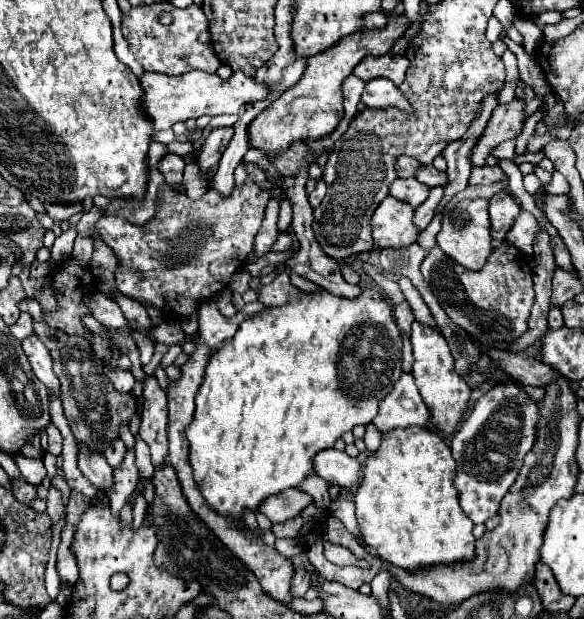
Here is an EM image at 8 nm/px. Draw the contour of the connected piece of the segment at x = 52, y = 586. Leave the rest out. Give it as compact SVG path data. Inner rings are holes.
M65 517L52 528L53 540L49 552L49 561L45 571L45 587L51 602L56 601L60 588L60 578L56 569L56 556L61 541L61 531L65 525Z

